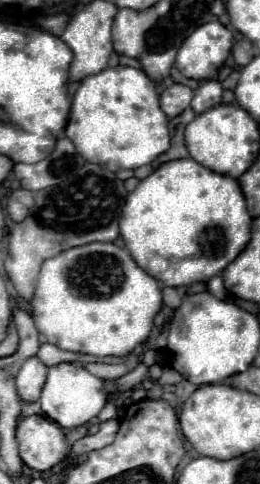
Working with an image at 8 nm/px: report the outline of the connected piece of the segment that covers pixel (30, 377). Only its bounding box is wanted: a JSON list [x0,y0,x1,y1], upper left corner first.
[16,357,48,403]

